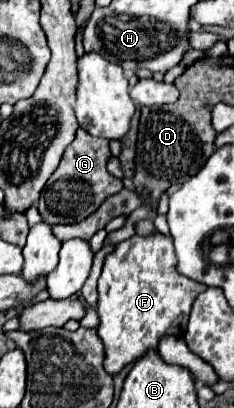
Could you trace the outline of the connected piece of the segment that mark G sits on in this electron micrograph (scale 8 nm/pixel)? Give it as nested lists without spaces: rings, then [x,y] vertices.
[[[78,129],[76,139],[66,147],[58,169],[48,179],[46,189],[42,189],[42,197],[38,199],[38,211],[42,219],[50,225],[82,221],[84,217],[94,213],[106,197],[118,193],[118,189],[122,189],[124,185],[120,179],[112,177],[106,171],[108,157],[110,149],[104,137],[90,137],[90,133]]]

